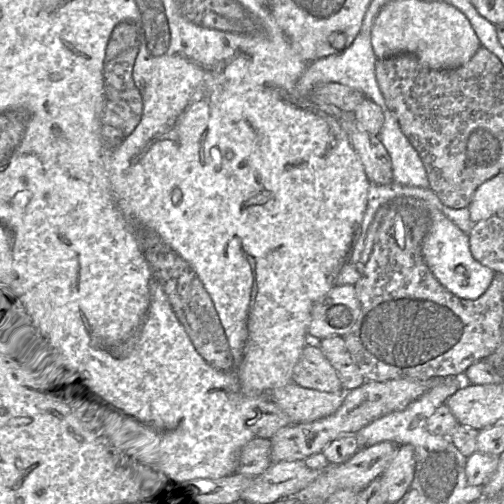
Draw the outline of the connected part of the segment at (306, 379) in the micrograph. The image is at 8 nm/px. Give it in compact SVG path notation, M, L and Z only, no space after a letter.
M309 341L296 363L292 382L309 389L329 393L345 393L340 378L315 341Z

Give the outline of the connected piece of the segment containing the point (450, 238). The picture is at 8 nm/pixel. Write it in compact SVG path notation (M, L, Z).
M432 205L425 210L431 218L430 229L422 242L423 258L436 279L451 293L466 300L476 300L490 286L495 272L479 263L471 254L469 235Z

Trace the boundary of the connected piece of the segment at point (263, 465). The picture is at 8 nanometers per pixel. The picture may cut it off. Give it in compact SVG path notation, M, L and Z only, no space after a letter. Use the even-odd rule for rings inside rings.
M253 438L242 447L235 473L256 477L272 463L270 439Z

